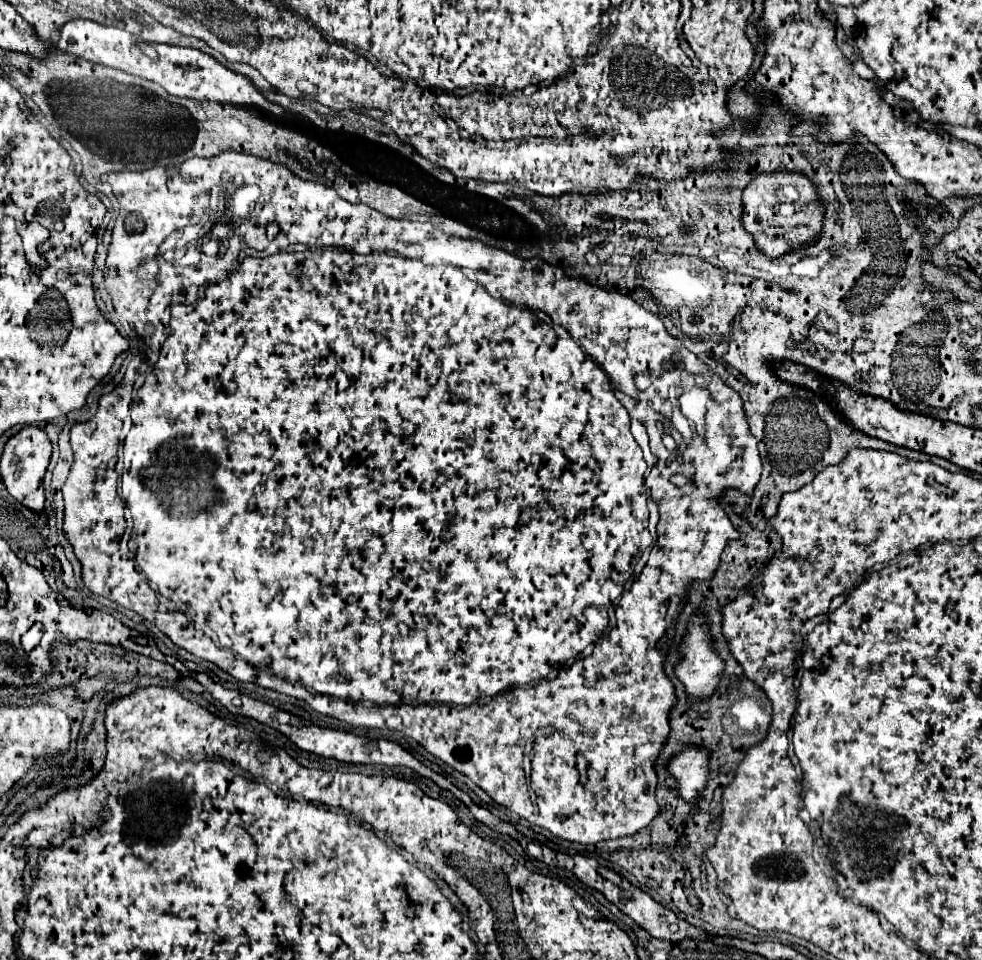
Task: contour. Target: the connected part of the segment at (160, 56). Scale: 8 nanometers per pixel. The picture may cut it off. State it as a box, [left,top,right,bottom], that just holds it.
[56,19,290,117]

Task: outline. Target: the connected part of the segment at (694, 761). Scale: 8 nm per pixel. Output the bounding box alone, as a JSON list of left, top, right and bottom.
[668,749,708,803]

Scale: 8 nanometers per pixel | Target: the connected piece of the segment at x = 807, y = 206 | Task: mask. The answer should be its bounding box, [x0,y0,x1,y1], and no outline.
[742,171,824,259]

